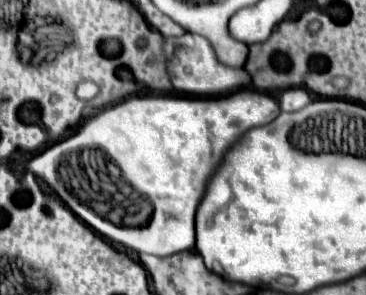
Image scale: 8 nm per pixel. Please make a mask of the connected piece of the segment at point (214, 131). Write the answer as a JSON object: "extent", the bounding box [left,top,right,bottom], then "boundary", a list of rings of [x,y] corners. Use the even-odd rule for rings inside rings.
{"extent":[26,89,310,257],"boundary":[[[286,89],[278,95],[270,95],[270,93],[260,93],[260,91],[238,91],[232,93],[228,97],[218,97],[218,99],[186,99],[186,97],[174,97],[174,95],[134,95],[124,99],[122,103],[116,103],[112,107],[106,107],[102,111],[98,111],[96,115],[92,115],[90,119],[86,119],[86,123],[80,127],[80,131],[60,143],[56,143],[54,147],[46,149],[44,153],[36,155],[26,169],[32,171],[34,175],[42,177],[56,193],[58,197],[74,211],[74,215],[78,215],[88,227],[92,227],[94,231],[98,231],[102,237],[114,241],[114,243],[122,243],[126,249],[132,249],[136,253],[150,253],[156,257],[168,257],[180,251],[190,251],[194,249],[194,213],[196,207],[204,195],[208,177],[214,173],[214,169],[218,167],[218,163],[222,161],[224,153],[228,151],[228,147],[234,145],[234,141],[238,141],[238,137],[242,137],[248,129],[258,127],[258,125],[266,125],[270,121],[274,121],[280,113],[288,113],[288,111],[300,111],[304,105],[308,105],[310,93],[306,89]],[[82,147],[96,147],[102,149],[108,159],[120,167],[122,177],[140,193],[144,195],[150,205],[152,205],[152,219],[142,225],[142,227],[118,227],[112,221],[104,221],[100,215],[96,215],[90,207],[82,205],[72,191],[68,191],[66,181],[60,177],[60,163],[64,159],[64,155],[82,149]]]}

